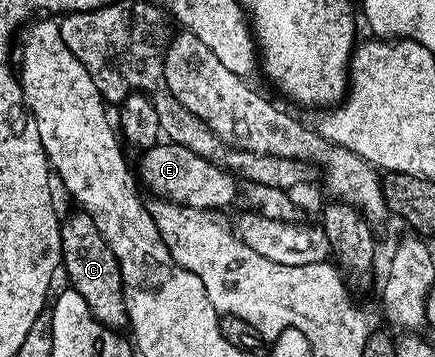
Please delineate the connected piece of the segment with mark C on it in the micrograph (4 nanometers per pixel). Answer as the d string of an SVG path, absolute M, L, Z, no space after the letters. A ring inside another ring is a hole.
M76 209L74 213L68 218L66 215L59 227L63 253L61 270L62 273L67 273L66 285L80 294L91 310L91 314L102 326L108 326L116 332L122 331L128 325L127 305L117 256L113 256L109 244L105 244L105 236L97 232L97 224L93 224L93 216L80 209Z

